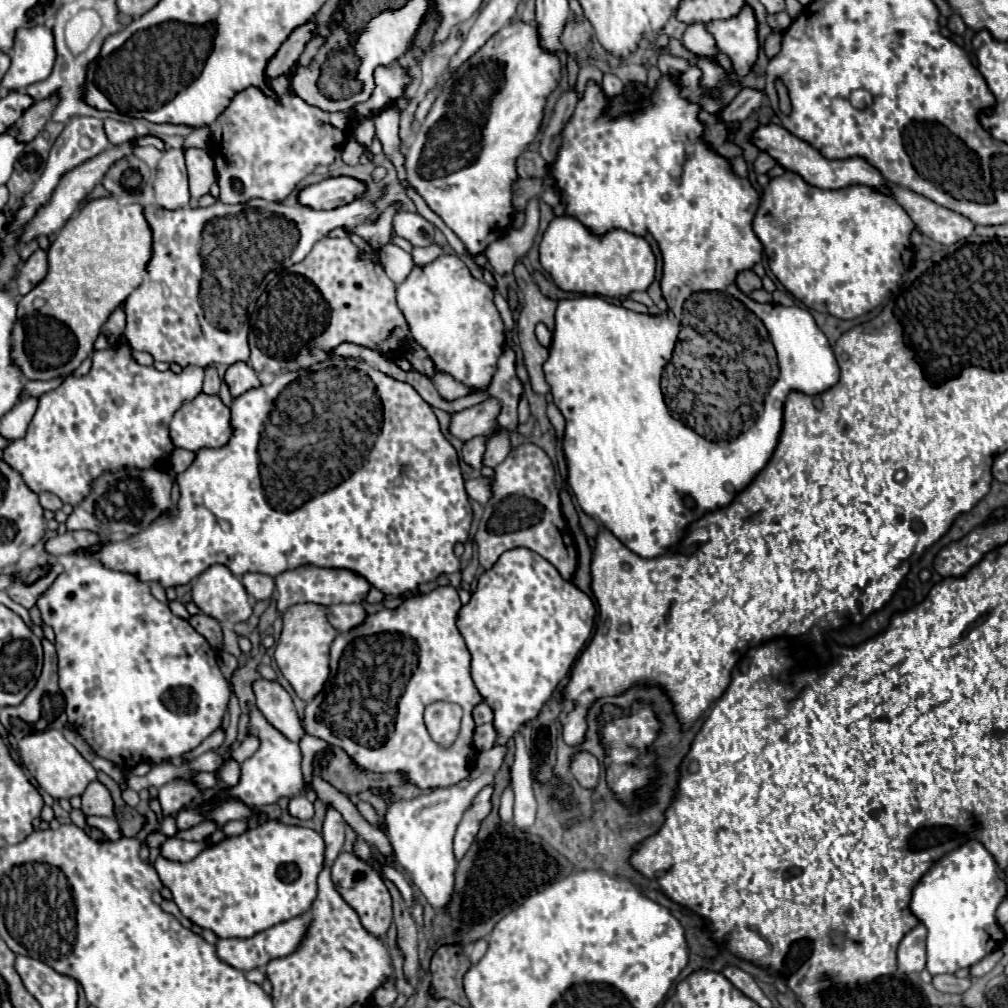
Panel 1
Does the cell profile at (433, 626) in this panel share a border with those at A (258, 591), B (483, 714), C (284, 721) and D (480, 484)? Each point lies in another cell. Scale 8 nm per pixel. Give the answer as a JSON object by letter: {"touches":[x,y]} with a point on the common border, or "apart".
{"A":"apart","B":{"touches":[472,712]},"C":{"touches":[303,728]},"D":"apart"}

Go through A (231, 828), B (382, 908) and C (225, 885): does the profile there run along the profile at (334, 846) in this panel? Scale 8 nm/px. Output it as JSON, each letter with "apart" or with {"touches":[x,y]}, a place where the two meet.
{"A":"apart","B":{"touches":[335,859]},"C":{"touches":[324,850]}}

